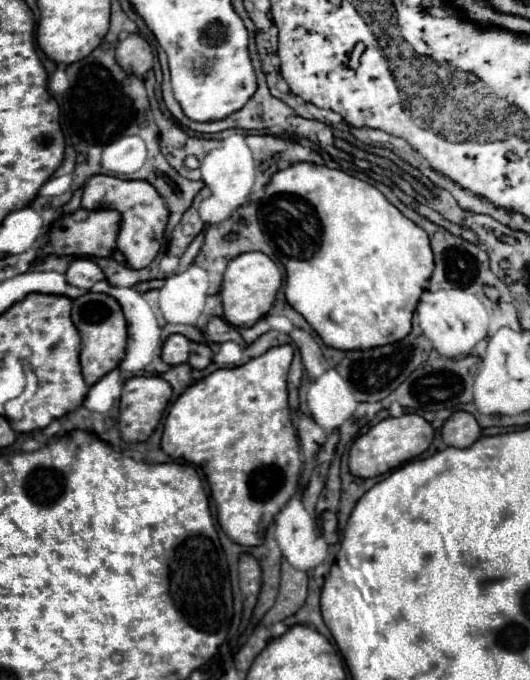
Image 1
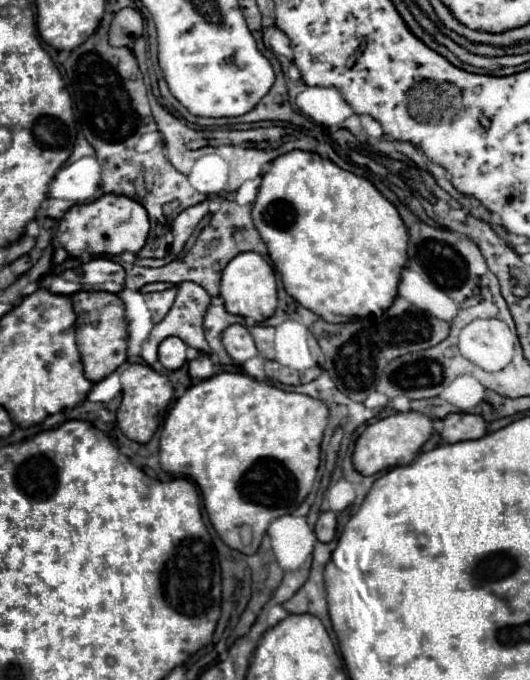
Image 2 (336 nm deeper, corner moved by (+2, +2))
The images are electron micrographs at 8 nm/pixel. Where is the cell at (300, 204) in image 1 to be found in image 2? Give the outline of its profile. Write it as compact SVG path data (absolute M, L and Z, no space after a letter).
M289 151L285 155L279 155L271 163L269 171L263 175L263 181L261 181L257 199L253 203L253 213L251 215L253 215L253 223L255 223L257 231L261 233L263 243L269 249L269 257L273 261L273 267L281 275L285 291L295 301L299 301L303 307L307 307L309 311L317 313L319 317L323 317L329 323L341 323L341 321L349 321L353 317L367 317L367 315L381 317L393 305L393 301L397 297L397 283L399 283L399 277L401 277L401 269L407 263L407 229L405 229L397 209L367 179L337 167L333 161L323 159L317 153L311 153L311 151Z

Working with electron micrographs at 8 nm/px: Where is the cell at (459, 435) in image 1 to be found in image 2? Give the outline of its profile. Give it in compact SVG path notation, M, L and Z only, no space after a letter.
M453 413L453 415L443 419L443 425L445 425L443 431L441 431L443 443L481 439L487 433L487 425L485 425L481 415Z

